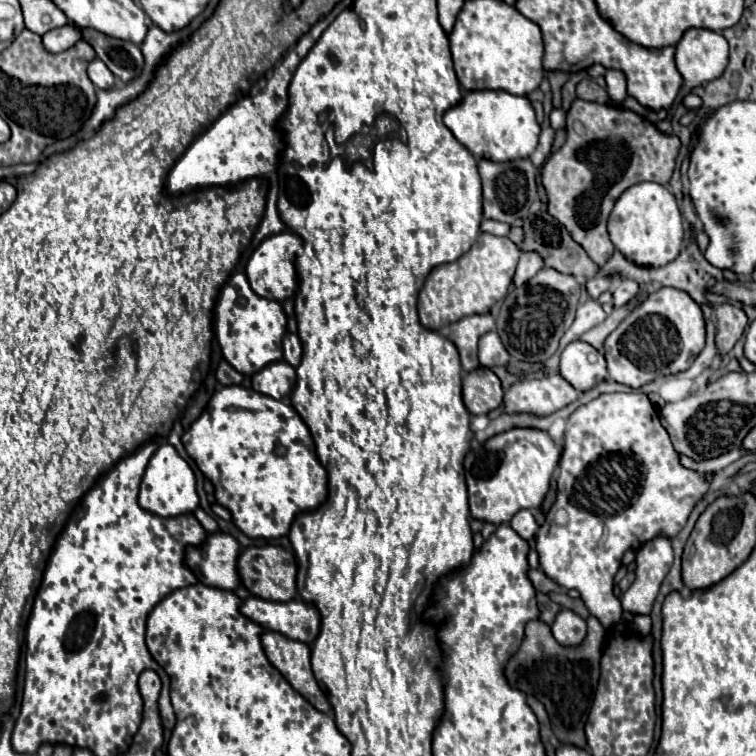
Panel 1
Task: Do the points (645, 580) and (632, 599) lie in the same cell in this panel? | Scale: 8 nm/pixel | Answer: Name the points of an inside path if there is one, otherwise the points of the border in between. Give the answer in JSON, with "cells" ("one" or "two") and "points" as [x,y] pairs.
{"cells":"one","points":[[635,589]]}

